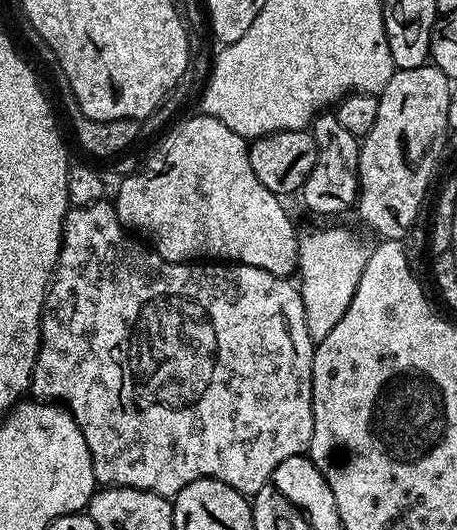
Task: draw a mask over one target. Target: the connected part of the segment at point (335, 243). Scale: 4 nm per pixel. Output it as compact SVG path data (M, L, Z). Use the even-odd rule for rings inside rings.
M313 229L310 233L302 232L299 237L299 259L297 273L307 331L314 343L322 341L335 323L343 319L355 291L359 287L359 279L363 275L363 267L367 267L371 249L364 245L349 229Z

